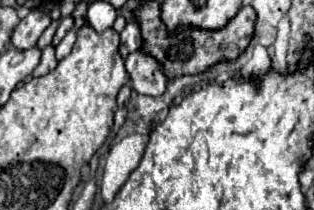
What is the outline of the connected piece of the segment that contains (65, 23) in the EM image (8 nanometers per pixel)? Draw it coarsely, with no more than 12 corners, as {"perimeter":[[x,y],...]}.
{"perimeter":[[72,16],[62,18],[52,44],[56,46],[70,28],[74,28]]}

